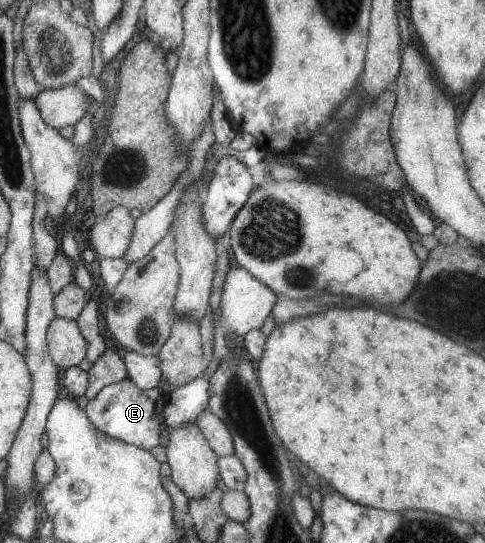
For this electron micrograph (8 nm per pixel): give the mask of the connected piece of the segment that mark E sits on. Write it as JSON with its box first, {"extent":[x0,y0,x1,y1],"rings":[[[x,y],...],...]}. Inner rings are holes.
{"extent":[84,378,167,450],"rings":[[[125,378],[115,384],[104,386],[87,402],[84,406],[85,414],[89,422],[95,426],[99,432],[103,432],[108,437],[127,445],[149,450],[159,444],[159,435],[162,429],[167,429],[163,424],[163,418],[159,410],[155,410],[155,396],[163,396],[164,393],[159,388],[153,387],[147,391],[139,390],[129,380]],[[149,396],[153,396],[153,400]]]}

